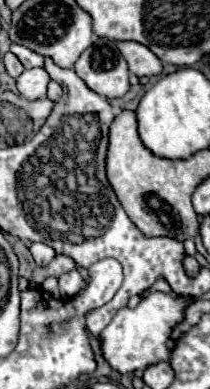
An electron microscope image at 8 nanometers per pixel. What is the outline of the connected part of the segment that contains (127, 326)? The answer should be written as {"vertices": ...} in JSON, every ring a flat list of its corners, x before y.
{"vertices":[[151,291,135,309,129,309,129,307,121,309,101,333,103,357,113,367,113,371,135,373,135,371,145,371,153,363,169,361,171,349,167,347,167,341,171,337,173,327,185,319,185,311,191,303,193,303,193,297,189,295]]}

